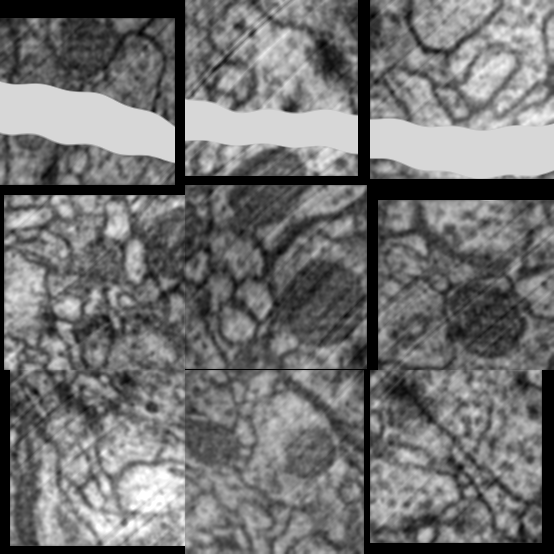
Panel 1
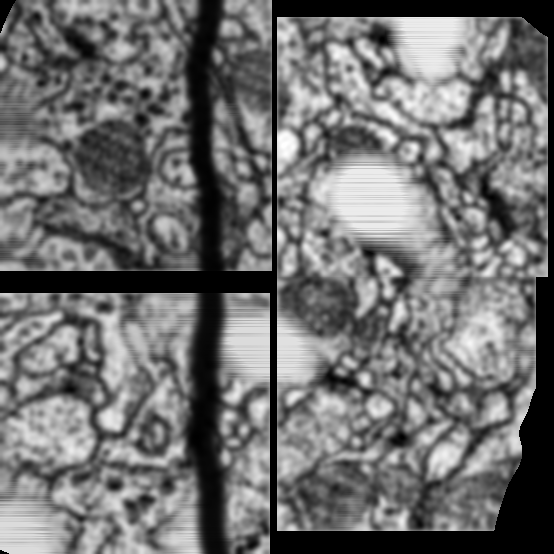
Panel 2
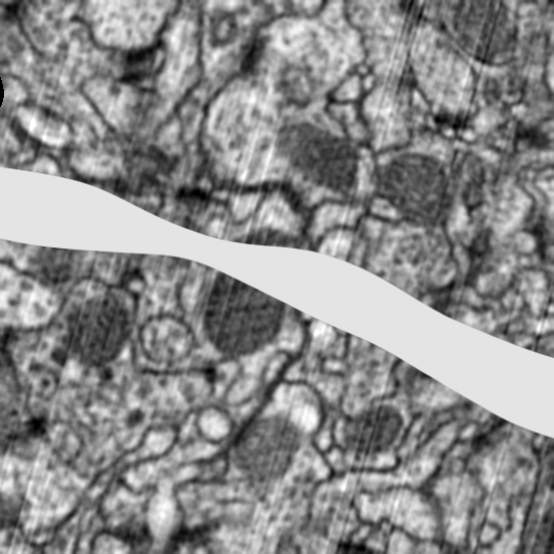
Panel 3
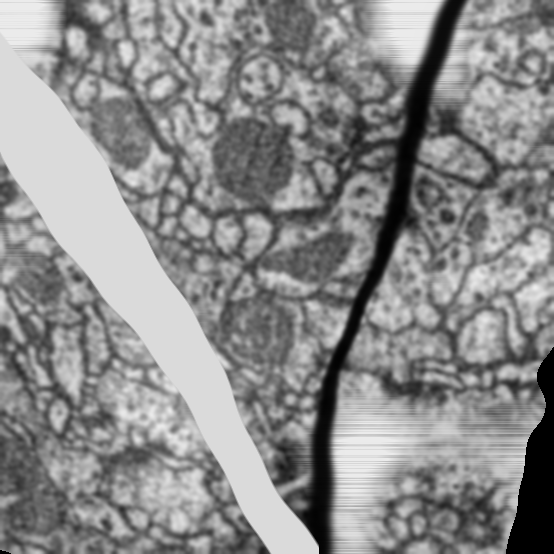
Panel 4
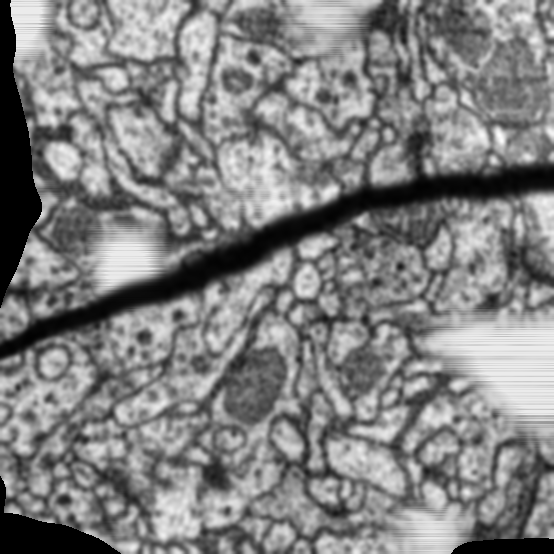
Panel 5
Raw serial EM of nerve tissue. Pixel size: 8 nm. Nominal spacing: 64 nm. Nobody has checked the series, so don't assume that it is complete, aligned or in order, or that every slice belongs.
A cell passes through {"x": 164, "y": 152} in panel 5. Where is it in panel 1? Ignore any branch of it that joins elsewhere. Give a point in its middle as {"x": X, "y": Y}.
{"x": 493, "y": 65}

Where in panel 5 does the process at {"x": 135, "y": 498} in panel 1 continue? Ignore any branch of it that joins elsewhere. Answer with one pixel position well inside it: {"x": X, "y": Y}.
{"x": 363, "y": 462}

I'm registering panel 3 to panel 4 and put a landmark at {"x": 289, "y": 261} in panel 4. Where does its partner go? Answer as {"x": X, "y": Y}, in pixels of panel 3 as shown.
{"x": 345, "y": 180}

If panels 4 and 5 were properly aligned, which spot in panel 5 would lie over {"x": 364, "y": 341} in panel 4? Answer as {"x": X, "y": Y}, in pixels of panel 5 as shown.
{"x": 396, "y": 116}

